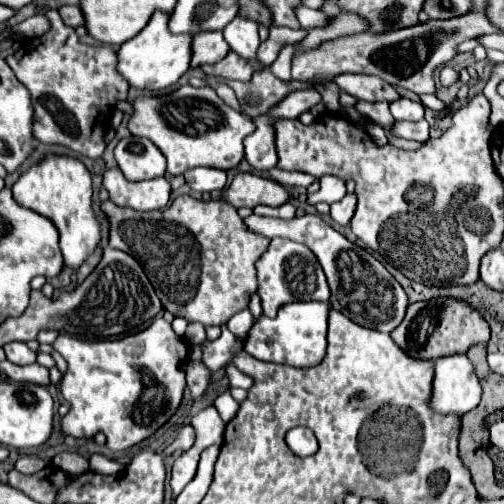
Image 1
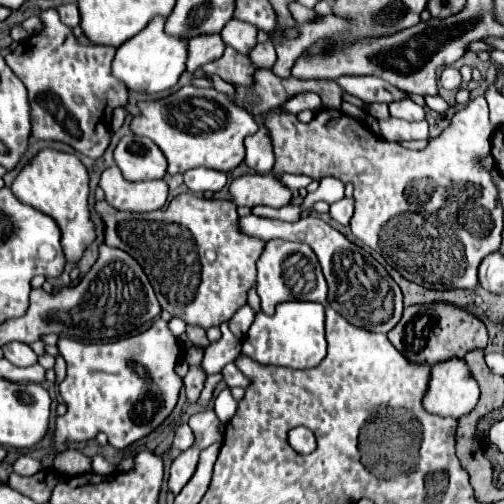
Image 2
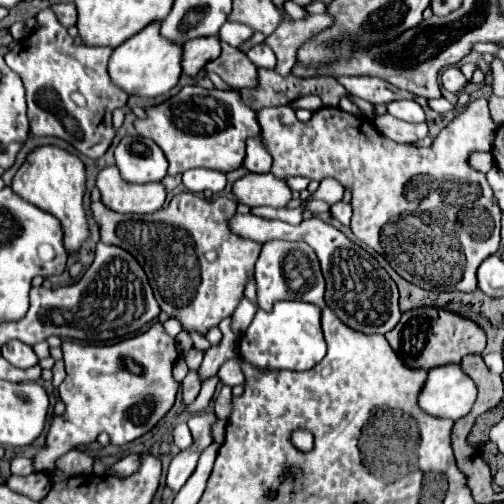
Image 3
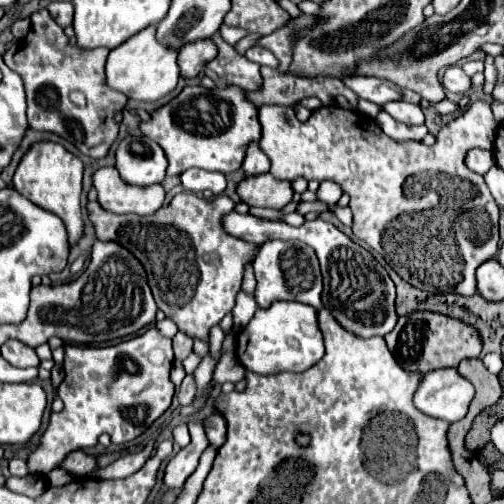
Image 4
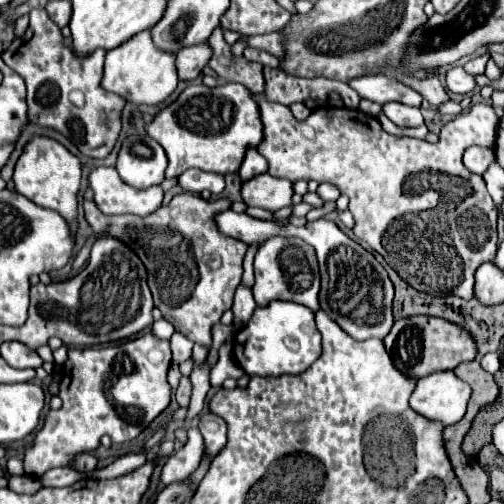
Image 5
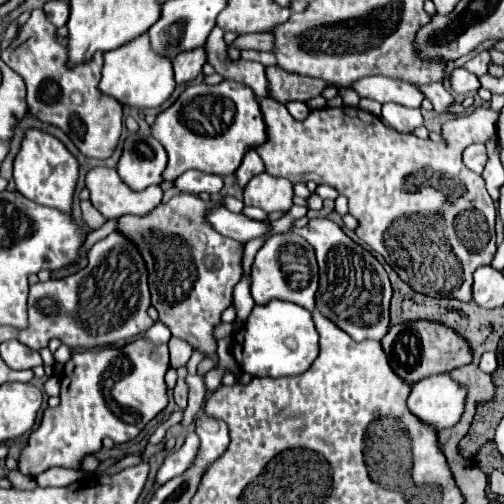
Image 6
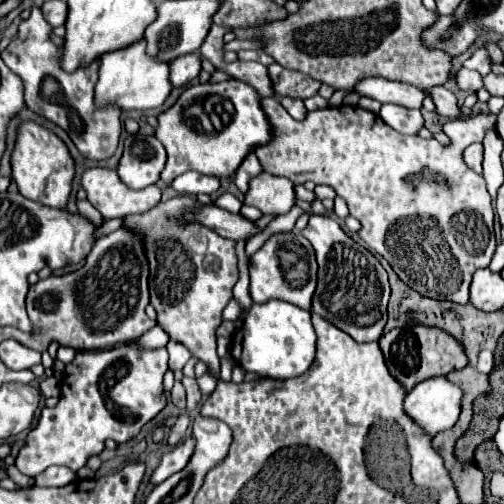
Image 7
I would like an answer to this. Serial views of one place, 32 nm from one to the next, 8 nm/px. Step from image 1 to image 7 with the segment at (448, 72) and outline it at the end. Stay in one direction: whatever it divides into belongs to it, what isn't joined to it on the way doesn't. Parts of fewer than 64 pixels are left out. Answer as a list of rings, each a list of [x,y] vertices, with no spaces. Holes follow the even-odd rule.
[[[462,68],[456,74],[456,84],[458,84],[458,88],[468,90],[468,92],[478,92],[484,86],[482,74],[476,72],[476,70],[468,70],[468,68]]]

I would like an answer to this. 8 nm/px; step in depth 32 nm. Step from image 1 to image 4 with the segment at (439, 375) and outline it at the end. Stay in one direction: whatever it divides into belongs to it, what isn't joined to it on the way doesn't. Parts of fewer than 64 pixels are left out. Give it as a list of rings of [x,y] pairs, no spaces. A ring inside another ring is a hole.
[[[442,368],[422,378],[412,402],[426,416],[452,424],[466,416],[472,396],[474,386],[464,380],[456,368]]]

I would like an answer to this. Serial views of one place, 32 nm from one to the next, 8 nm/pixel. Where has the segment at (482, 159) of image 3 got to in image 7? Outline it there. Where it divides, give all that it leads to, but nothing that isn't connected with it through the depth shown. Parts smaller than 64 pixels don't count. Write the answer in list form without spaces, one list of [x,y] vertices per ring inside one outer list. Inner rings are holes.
[[[473,143],[464,152],[464,162],[474,170],[474,166],[480,166],[483,159],[483,145],[482,143]]]

